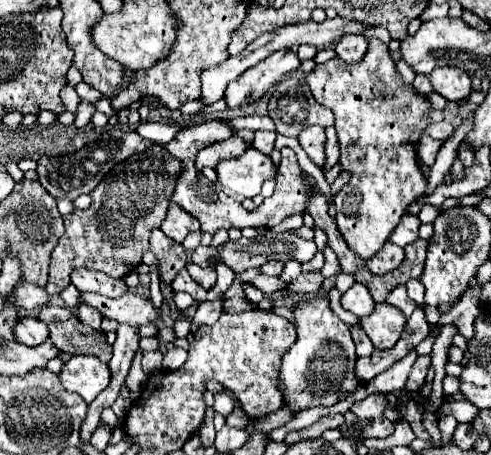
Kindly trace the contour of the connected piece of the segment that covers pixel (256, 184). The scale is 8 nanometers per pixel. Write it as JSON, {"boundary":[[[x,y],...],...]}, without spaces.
{"boundary":[[[252,147],[250,151],[246,151],[246,155],[240,155],[238,159],[222,159],[216,165],[216,175],[220,185],[252,199],[260,193],[266,177],[274,177],[274,165],[268,155],[262,155]]]}

